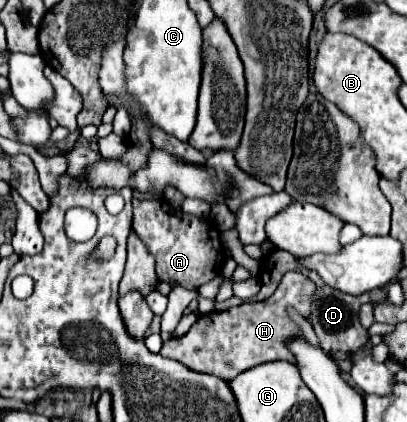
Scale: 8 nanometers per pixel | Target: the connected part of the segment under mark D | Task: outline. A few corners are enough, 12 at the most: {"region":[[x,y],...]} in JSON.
{"region":[[305,270],[317,288],[309,322],[327,354],[353,354],[369,340],[359,322],[365,302],[385,288],[341,294]]}

